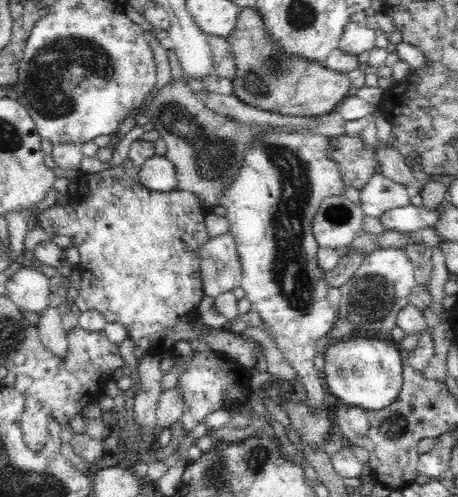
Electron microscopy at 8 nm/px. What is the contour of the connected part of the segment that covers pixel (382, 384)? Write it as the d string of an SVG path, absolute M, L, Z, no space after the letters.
M376 337L346 338L346 342L330 342L324 352L324 374L328 392L337 396L341 403L352 405L366 410L377 411L392 404L400 394L403 385L403 358L404 353L391 339Z

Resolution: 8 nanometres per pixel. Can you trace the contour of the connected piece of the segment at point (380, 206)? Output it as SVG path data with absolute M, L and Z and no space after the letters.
M381 172L364 186L360 192L360 202L365 216L379 218L396 208L404 208L410 203L411 191L402 184L397 184L383 175Z

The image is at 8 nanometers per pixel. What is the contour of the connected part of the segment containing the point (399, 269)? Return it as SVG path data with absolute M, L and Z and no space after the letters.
M378 248L366 255L362 266L341 286L341 301L337 310L338 318L345 318L348 323L362 330L382 330L390 334L390 328L394 328L396 320L406 308L409 302L410 290L416 286L414 281L415 269L408 259L405 250L396 248Z

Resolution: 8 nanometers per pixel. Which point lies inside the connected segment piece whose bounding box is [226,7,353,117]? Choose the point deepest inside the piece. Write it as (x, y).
(266, 78)

